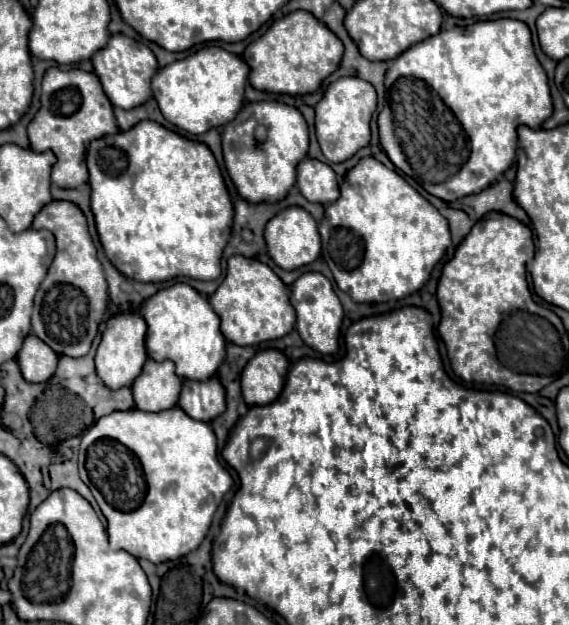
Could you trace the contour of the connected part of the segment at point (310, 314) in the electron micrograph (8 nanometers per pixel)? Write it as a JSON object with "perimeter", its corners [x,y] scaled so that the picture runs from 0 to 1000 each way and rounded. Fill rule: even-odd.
{"perimeter":[[[540,435],[525,442],[511,458],[511,480],[515,480],[511,490],[522,499],[518,525],[529,544],[564,566],[589,566],[596,560],[596,528],[603,515],[603,493],[592,470],[585,467],[582,451],[561,435]]]}

